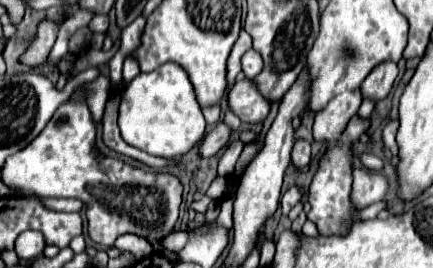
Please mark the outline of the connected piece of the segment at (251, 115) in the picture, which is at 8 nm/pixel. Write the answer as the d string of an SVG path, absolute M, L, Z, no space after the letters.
M249 78L237 82L229 92L229 108L243 122L263 124L271 112L271 106L273 102L269 102L269 98L263 98L263 94L257 90L257 82Z

